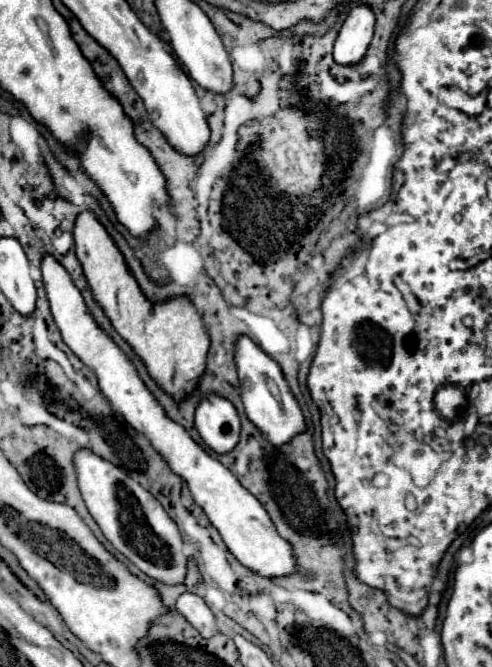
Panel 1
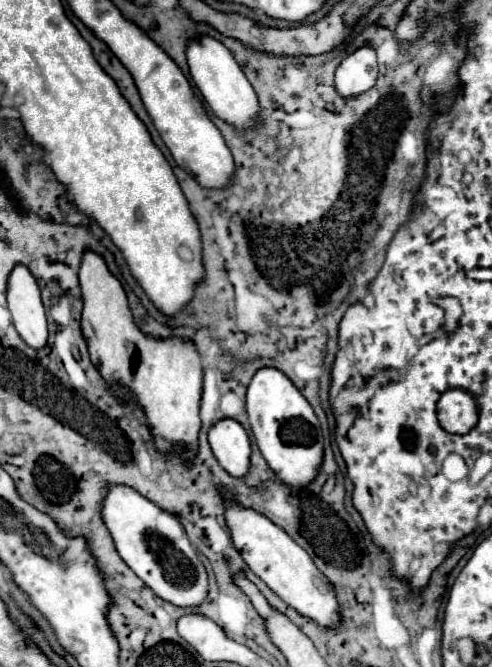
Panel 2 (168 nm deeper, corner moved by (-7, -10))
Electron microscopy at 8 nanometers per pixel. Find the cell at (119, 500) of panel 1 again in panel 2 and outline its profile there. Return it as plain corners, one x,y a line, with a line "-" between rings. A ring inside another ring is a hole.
109,486
103,502
103,520
123,562
163,600
175,606
201,606
207,600
209,580
205,566
187,540
177,516
161,510
129,486

